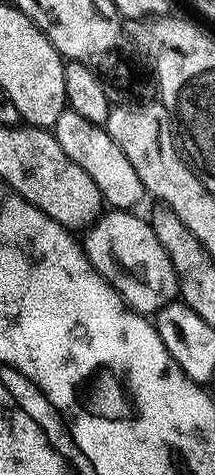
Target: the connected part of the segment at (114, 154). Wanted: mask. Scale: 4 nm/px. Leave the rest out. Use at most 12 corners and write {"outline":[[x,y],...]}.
{"outline":[[67,109],[60,149],[119,211],[144,199],[140,177],[103,124]]}

